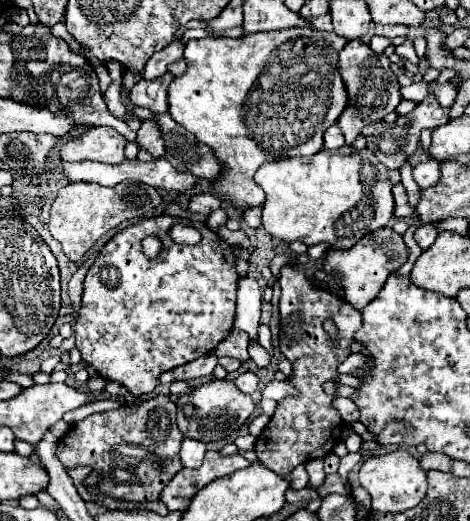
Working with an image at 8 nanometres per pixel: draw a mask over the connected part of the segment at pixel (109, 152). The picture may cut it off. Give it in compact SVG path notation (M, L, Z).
M93 127L83 137L69 141L61 149L61 159L63 161L99 161L99 163L115 163L117 165L117 163L125 161L125 153L123 153L125 145L127 145L127 139L121 133L117 133L115 129L111 129L111 127Z

